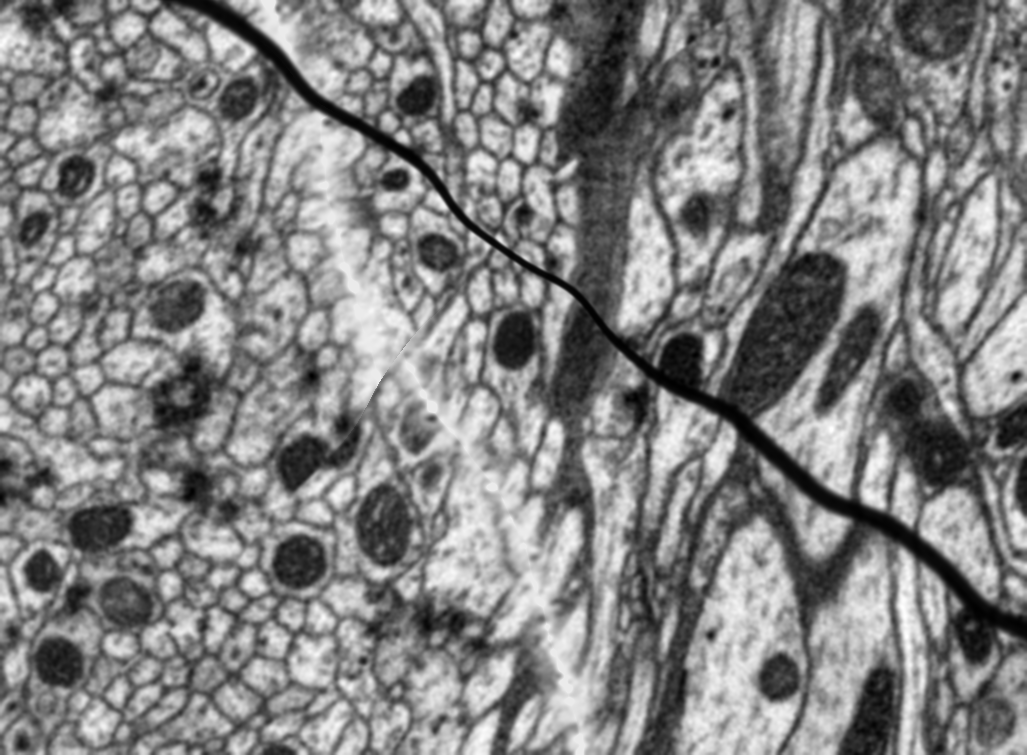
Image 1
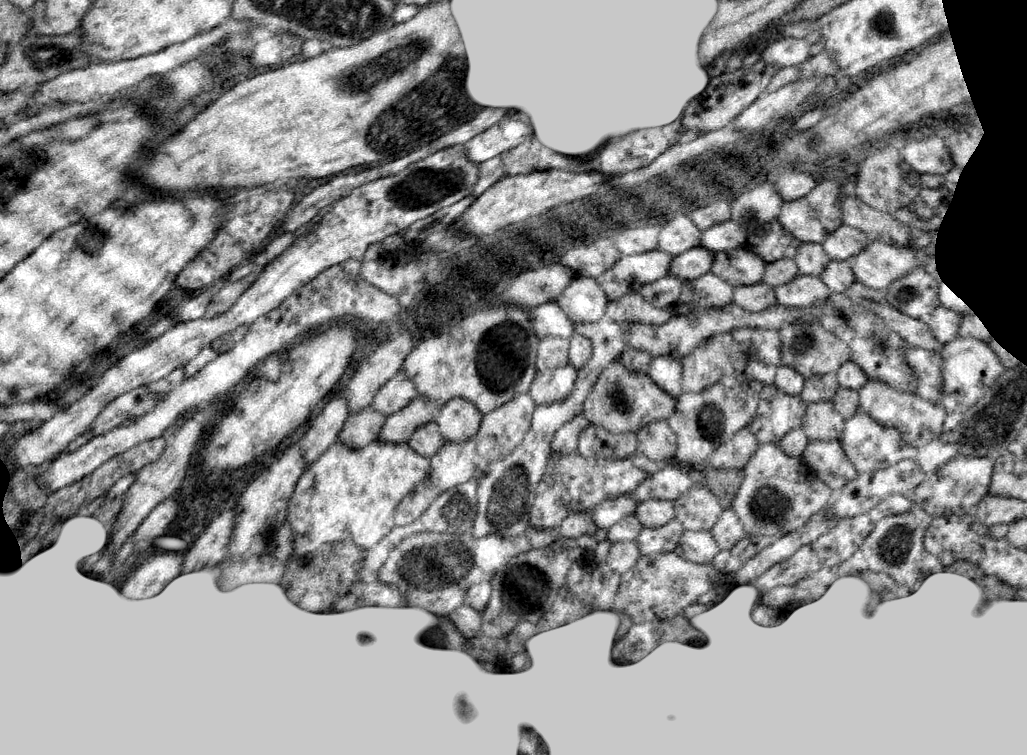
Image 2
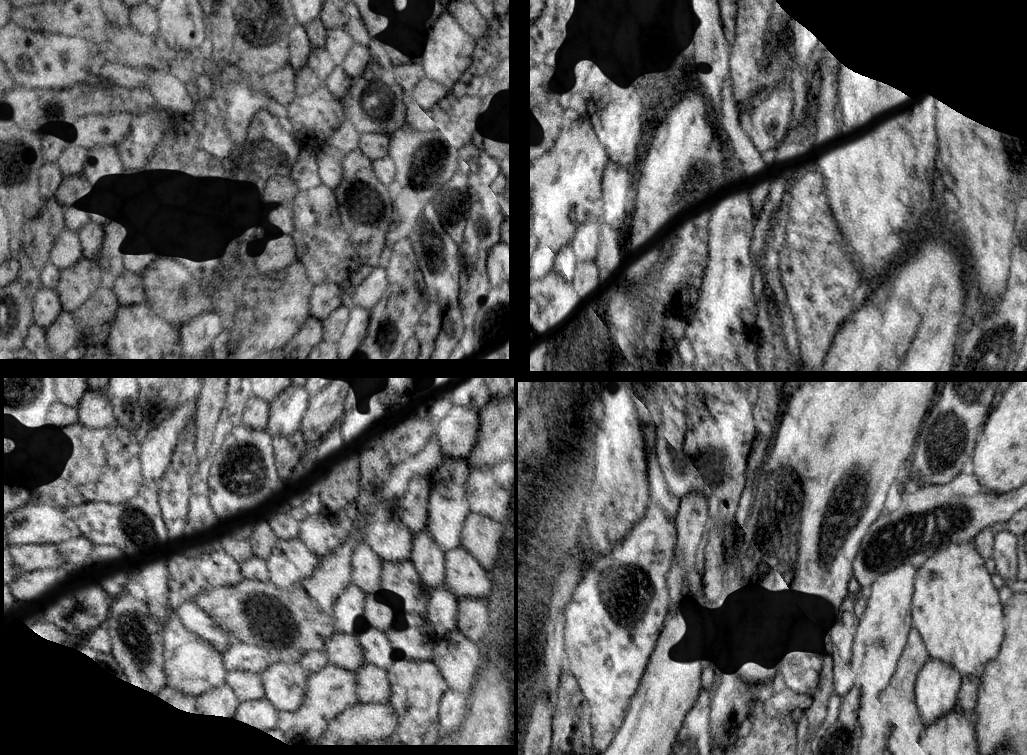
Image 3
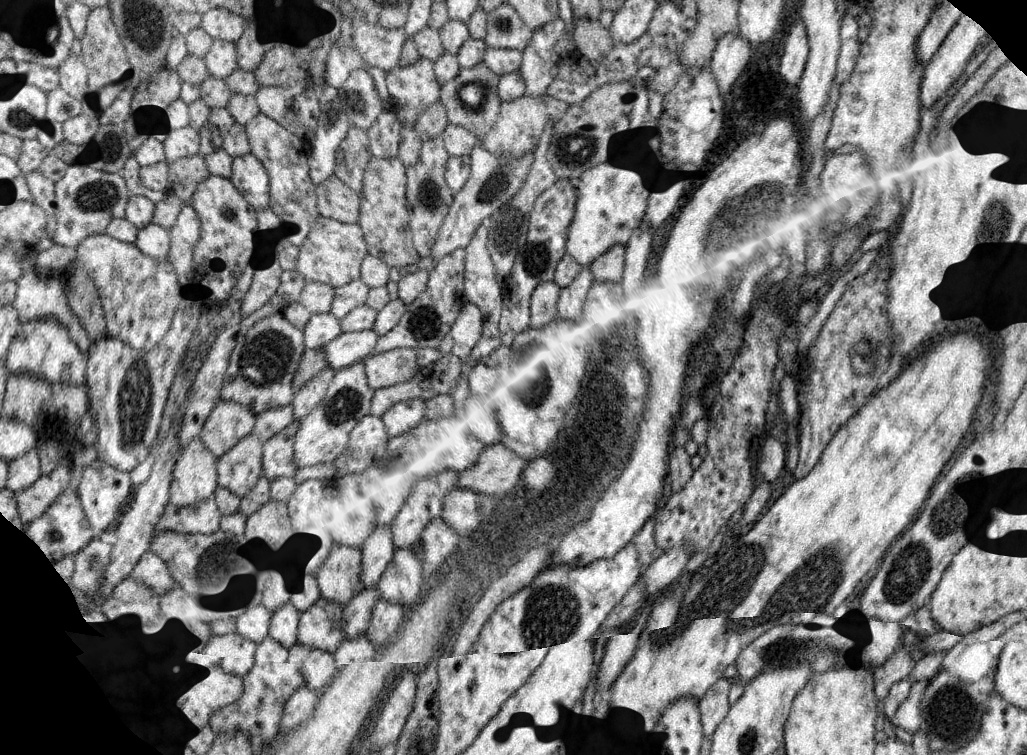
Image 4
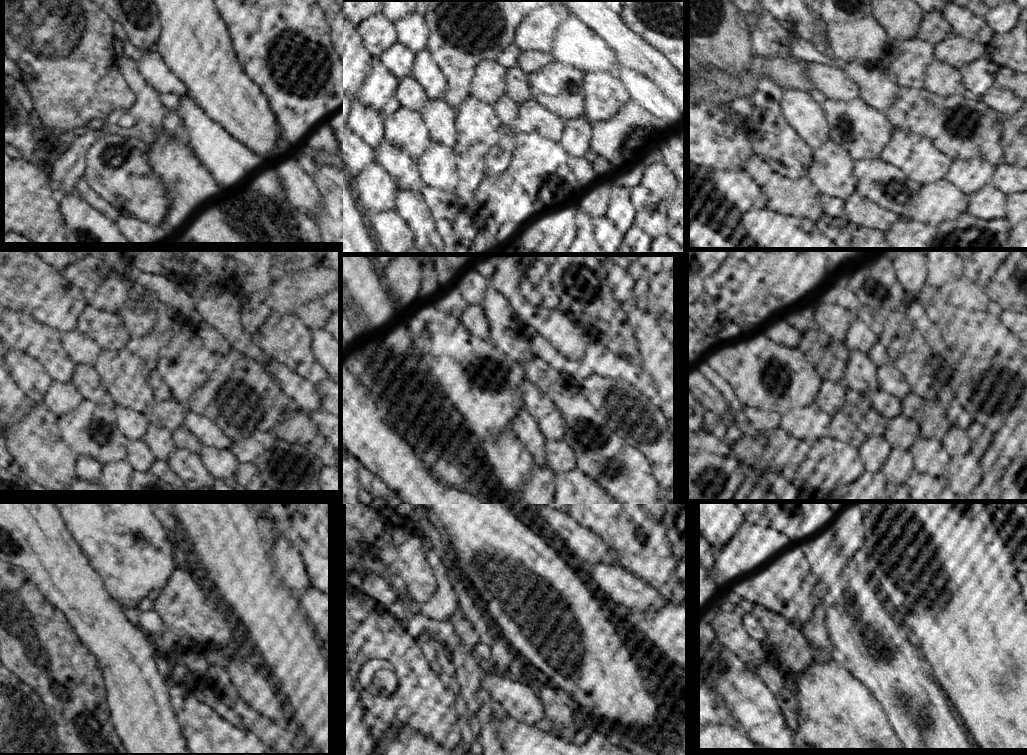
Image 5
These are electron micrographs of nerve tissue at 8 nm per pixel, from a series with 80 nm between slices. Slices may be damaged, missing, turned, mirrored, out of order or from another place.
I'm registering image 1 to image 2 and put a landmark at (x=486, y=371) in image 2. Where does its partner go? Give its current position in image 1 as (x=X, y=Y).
(x=510, y=364)

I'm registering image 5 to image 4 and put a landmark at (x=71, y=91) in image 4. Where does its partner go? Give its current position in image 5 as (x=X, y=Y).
(x=955, y=278)

